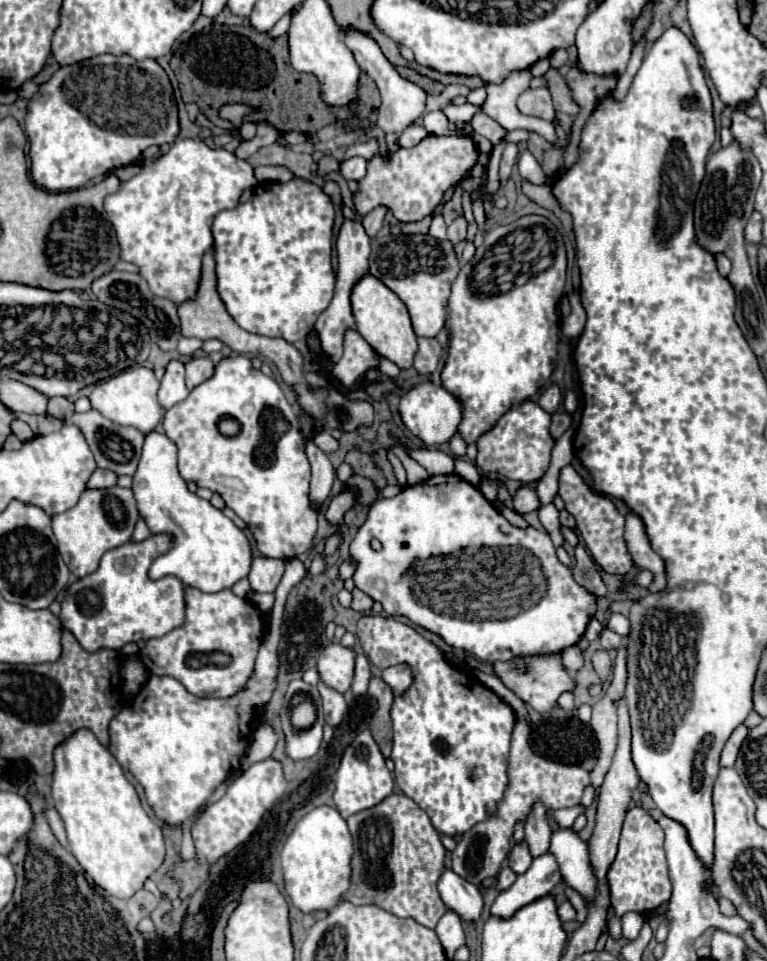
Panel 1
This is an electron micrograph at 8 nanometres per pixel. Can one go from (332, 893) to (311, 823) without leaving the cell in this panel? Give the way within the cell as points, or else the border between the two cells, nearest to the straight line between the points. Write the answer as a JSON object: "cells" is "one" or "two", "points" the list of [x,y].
{"cells":"one","points":[[318,897]]}

